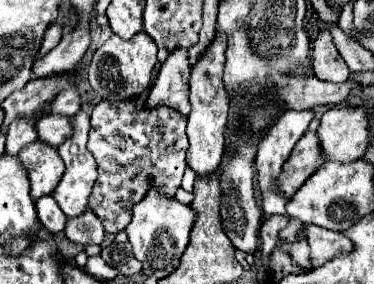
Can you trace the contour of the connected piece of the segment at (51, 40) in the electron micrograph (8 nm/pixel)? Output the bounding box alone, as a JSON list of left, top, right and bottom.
[39,22,63,56]

